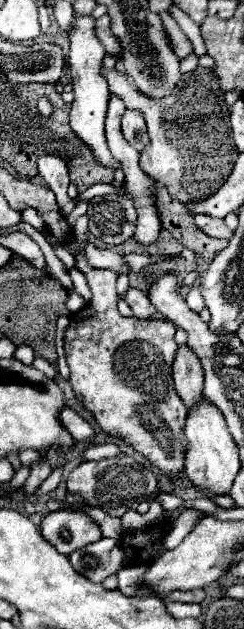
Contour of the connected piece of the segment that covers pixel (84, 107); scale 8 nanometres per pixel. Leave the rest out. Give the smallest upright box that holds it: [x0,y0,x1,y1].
[69,16,121,170]

